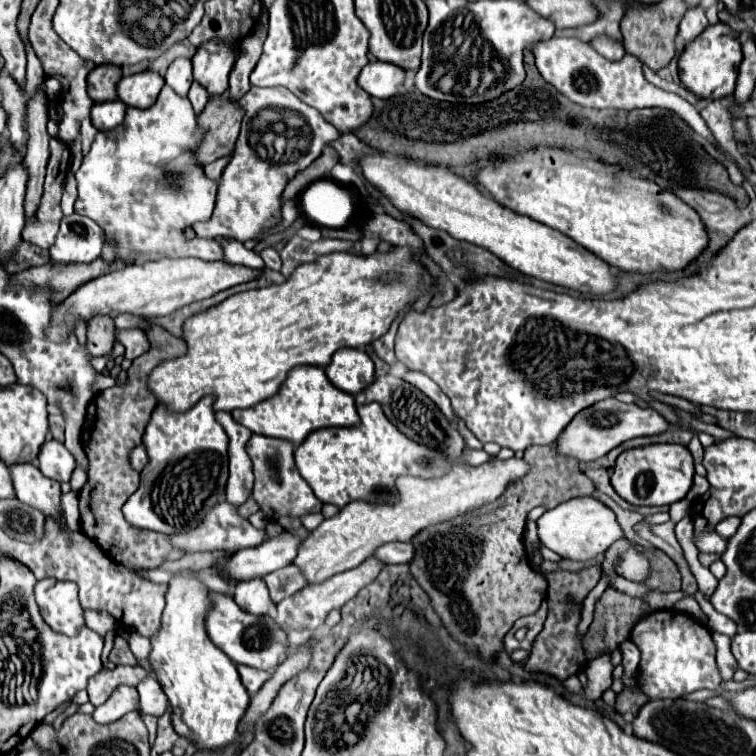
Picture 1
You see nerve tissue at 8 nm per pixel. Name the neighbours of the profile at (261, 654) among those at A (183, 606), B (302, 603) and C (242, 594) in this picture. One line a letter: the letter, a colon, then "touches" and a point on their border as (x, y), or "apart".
A: touches (208, 634)
B: touches (280, 629)
C: touches (247, 611)

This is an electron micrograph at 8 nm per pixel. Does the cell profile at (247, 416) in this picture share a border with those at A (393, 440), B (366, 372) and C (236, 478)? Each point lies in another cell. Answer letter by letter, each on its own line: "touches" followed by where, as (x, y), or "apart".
A: touches (334, 426)
B: touches (336, 386)
C: touches (240, 423)

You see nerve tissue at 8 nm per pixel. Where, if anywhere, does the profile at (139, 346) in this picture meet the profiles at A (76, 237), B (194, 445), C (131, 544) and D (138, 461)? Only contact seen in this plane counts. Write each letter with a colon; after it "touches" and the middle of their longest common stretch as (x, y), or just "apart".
A: apart
B: apart
C: touches (148, 343)
D: apart

